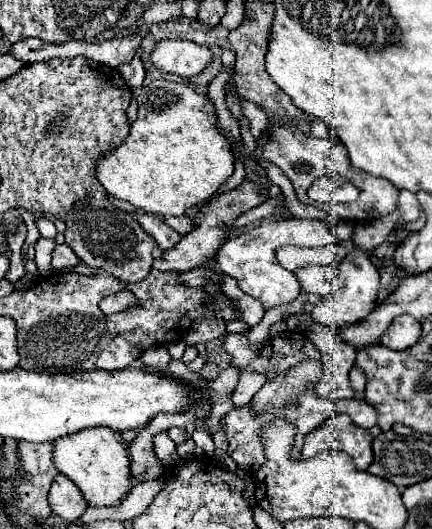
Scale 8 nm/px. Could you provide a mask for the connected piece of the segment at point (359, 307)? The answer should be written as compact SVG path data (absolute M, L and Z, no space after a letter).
M352 250L338 266L338 270L344 276L344 286L340 292L332 292L326 298L322 298L314 310L312 310L312 320L318 324L326 324L332 328L348 328L352 324L362 322L376 306L376 296L378 296L378 288L380 288L380 276L378 276L378 268L370 262L368 254L362 250Z

